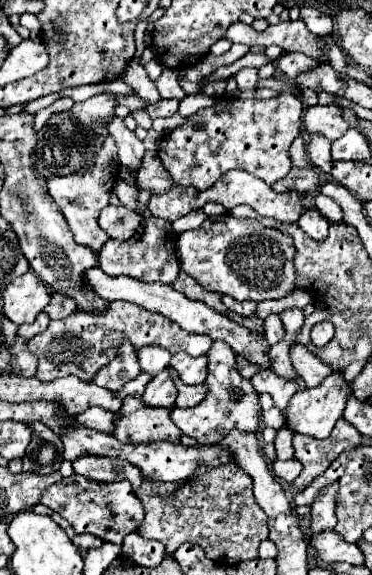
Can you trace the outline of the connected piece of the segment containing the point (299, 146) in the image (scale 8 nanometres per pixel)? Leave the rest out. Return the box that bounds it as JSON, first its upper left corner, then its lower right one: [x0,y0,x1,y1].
[273,137,321,199]

